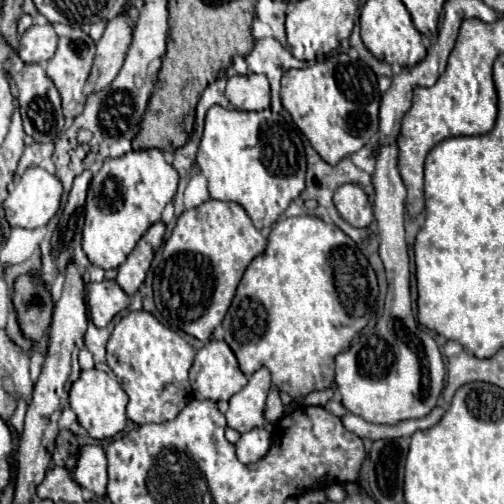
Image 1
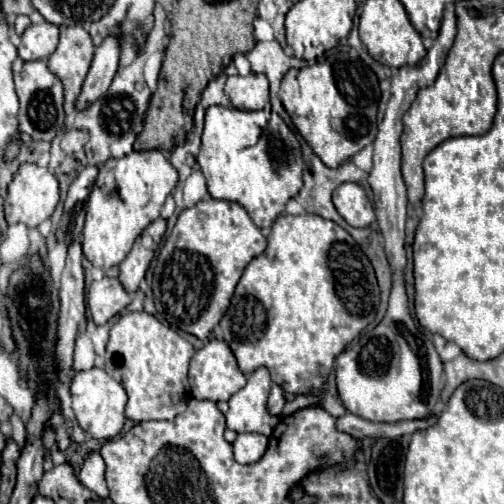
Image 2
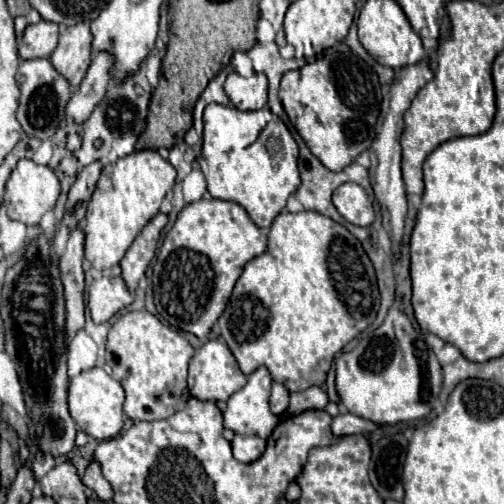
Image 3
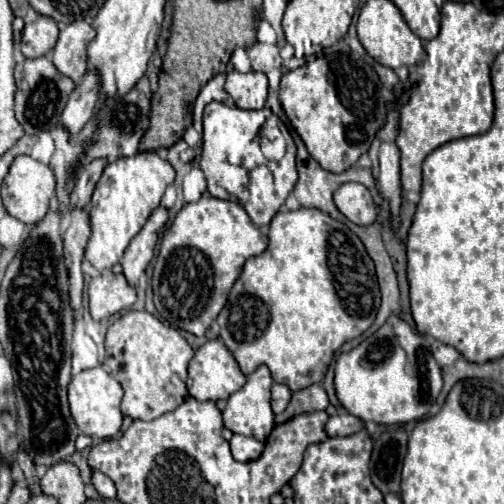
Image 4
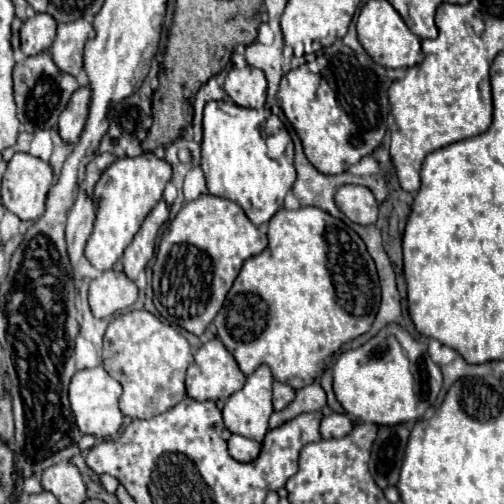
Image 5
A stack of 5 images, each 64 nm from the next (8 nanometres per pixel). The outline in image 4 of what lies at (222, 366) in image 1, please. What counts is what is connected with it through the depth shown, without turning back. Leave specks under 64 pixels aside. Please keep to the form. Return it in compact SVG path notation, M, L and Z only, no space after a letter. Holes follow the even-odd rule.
M220 338L202 344L188 366L188 392L196 400L226 400L246 384L234 356Z

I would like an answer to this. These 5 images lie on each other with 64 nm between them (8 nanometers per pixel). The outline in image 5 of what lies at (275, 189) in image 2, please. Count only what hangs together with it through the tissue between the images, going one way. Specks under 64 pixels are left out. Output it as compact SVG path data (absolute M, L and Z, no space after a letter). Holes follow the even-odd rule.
M208 102L203 111L203 136L200 166L206 176L210 194L236 202L254 226L268 222L284 202L286 192L296 180L292 144L274 160L266 154L266 142L260 136L260 127L270 117L271 111L242 108L232 102Z

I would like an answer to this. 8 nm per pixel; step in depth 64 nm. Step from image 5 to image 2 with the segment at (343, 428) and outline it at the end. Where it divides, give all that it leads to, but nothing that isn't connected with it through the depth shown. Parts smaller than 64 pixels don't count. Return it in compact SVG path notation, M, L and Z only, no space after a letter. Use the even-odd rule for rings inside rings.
M346 412L344 416L336 418L336 428L340 432L346 432L350 434L352 438L398 438L398 436L404 436L404 434L412 434L416 430L422 430L422 428L428 428L430 424L434 424L434 416L428 418L428 420L404 420L404 422L396 422L396 424L376 424L376 422L370 422L370 420L364 420L356 414L350 414Z

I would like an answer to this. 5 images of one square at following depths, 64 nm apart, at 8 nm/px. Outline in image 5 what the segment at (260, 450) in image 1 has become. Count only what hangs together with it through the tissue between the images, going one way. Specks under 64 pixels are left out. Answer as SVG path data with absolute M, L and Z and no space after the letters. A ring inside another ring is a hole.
M232 434L228 440L228 454L238 462L252 462L260 454L260 442Z

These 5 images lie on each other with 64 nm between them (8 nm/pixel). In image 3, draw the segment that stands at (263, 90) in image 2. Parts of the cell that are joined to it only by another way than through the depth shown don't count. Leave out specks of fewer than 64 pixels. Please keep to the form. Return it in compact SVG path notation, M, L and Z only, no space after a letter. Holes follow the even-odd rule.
M236 72L228 74L224 90L232 104L240 110L260 110L266 106L268 100L268 80L264 74L258 72L248 78Z

